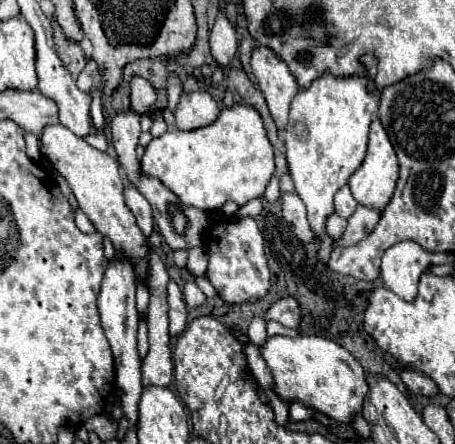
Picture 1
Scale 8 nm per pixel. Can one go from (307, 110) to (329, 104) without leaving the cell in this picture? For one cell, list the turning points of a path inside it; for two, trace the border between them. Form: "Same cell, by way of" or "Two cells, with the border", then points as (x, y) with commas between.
Same cell, by way of (318, 110)

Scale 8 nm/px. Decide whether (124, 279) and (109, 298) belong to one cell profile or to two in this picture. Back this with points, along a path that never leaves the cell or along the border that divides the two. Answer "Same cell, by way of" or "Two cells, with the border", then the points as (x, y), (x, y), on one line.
Same cell, by way of (121, 290)

